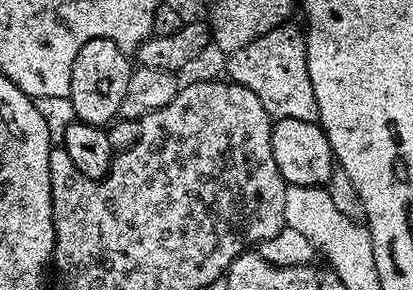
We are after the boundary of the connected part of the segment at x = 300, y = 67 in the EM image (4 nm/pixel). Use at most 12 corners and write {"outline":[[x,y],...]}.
{"outline":[[277,26],[230,53],[226,75],[272,119],[316,123],[301,30]]}

